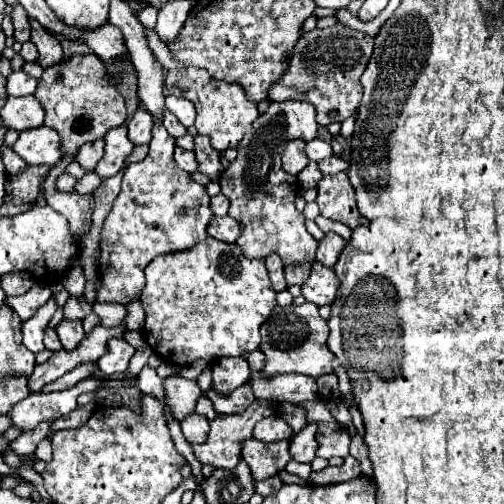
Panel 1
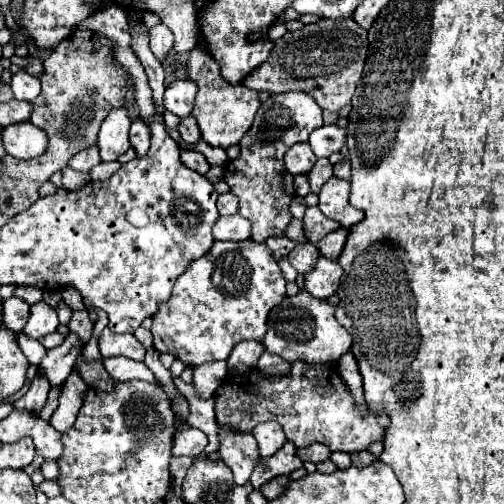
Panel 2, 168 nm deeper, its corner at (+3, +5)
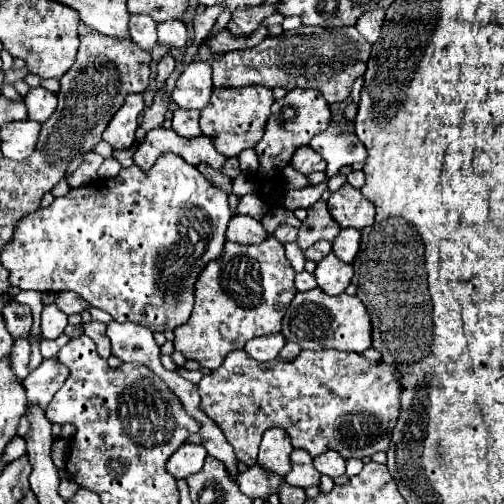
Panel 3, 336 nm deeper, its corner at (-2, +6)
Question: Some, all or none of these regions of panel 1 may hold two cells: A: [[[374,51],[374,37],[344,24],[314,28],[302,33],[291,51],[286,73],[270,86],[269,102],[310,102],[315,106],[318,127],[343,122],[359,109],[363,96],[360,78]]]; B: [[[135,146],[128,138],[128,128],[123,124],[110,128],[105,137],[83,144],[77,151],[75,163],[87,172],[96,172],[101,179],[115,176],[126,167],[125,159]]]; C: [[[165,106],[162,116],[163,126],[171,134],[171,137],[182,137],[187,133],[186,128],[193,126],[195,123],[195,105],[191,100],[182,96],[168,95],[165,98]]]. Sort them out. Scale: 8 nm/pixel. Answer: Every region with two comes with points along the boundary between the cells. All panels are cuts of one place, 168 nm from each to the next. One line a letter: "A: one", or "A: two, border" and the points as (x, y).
A: one
B: two, border (102, 138), (104, 143), (103, 154), (96, 163), (94, 170)
C: two, border (165, 107), (176, 118), (185, 129)

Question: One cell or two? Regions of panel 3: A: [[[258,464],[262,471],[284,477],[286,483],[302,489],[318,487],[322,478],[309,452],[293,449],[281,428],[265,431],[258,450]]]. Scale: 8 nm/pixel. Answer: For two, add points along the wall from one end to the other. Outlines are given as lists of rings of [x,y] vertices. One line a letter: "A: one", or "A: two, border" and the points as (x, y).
A: two, border (294, 449), (289, 454), (291, 467), (283, 476)

